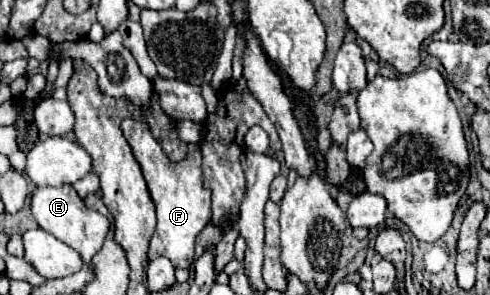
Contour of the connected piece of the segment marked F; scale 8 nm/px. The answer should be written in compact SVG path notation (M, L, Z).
M124 117L122 131L136 155L136 161L142 167L150 197L152 197L152 201L156 205L156 213L158 213L158 225L156 225L156 231L150 241L148 257L156 259L156 257L164 255L174 263L174 267L188 269L194 259L194 239L208 225L210 215L212 215L210 193L208 193L208 189L204 189L200 147L196 147L192 153L188 153L186 159L172 163L172 161L168 161L164 149L160 149L160 143L152 137L152 133L144 121L134 119L134 117Z

